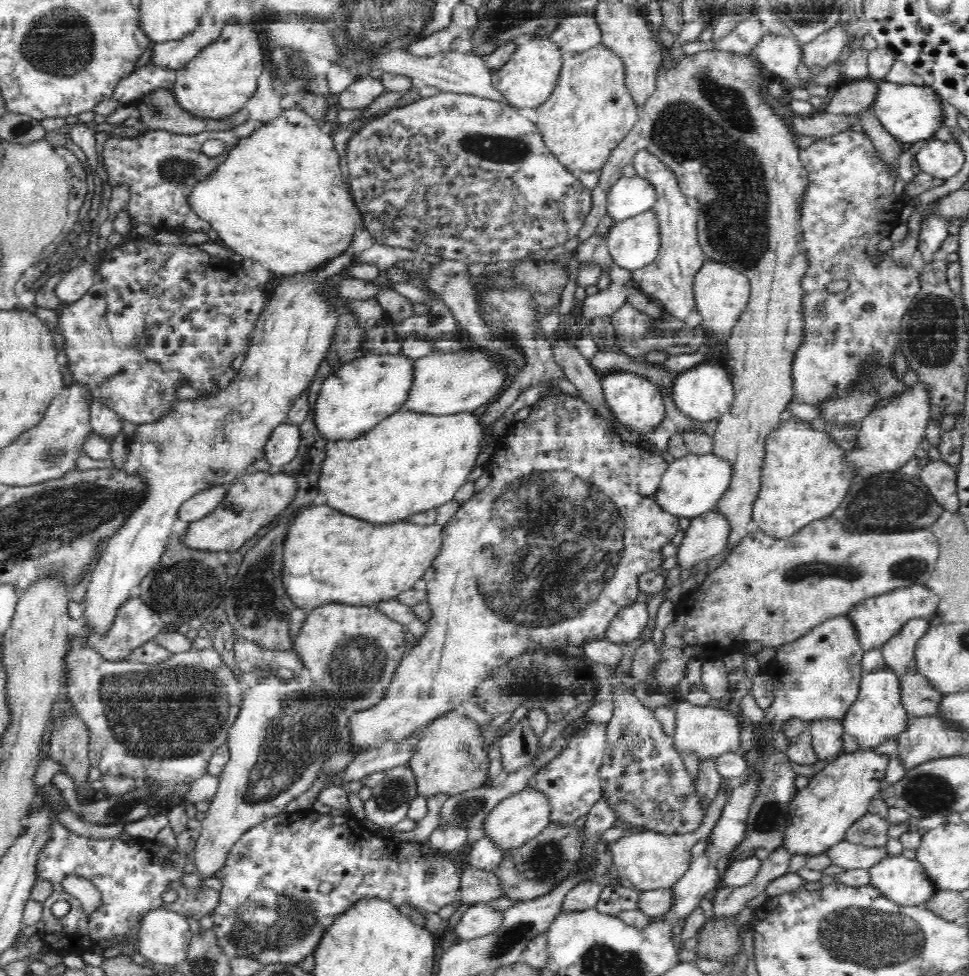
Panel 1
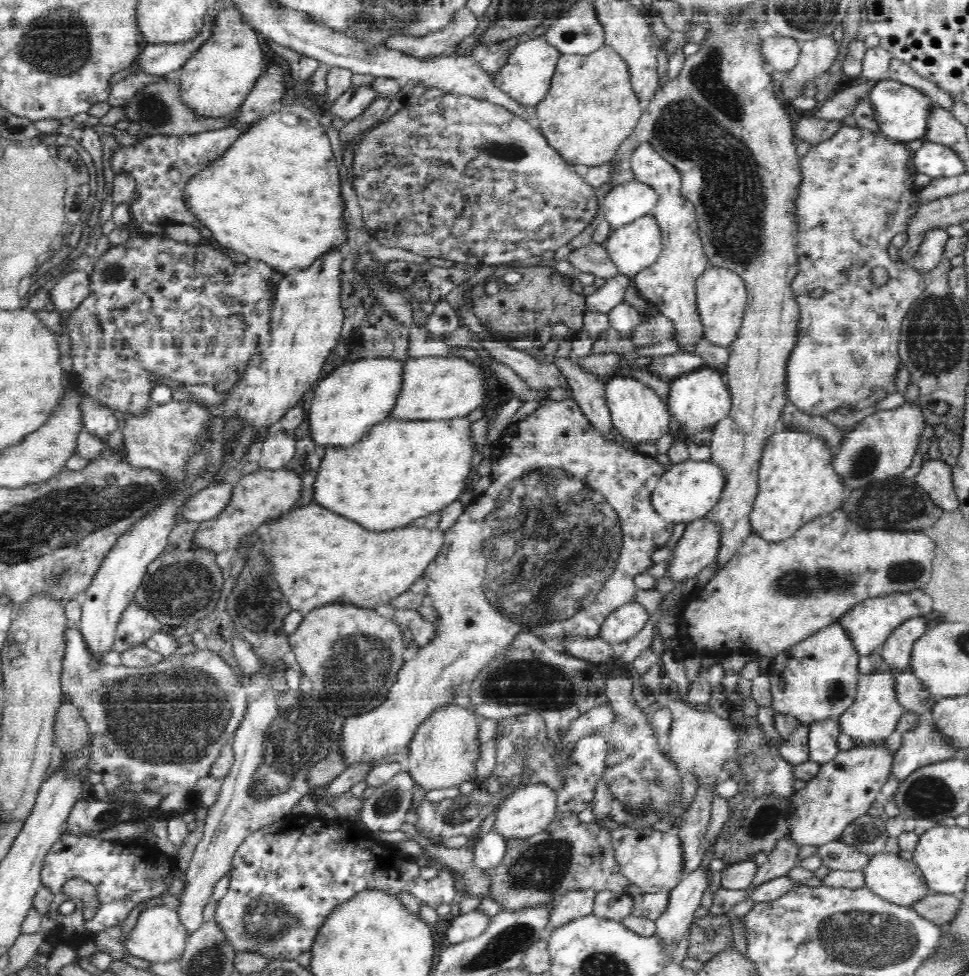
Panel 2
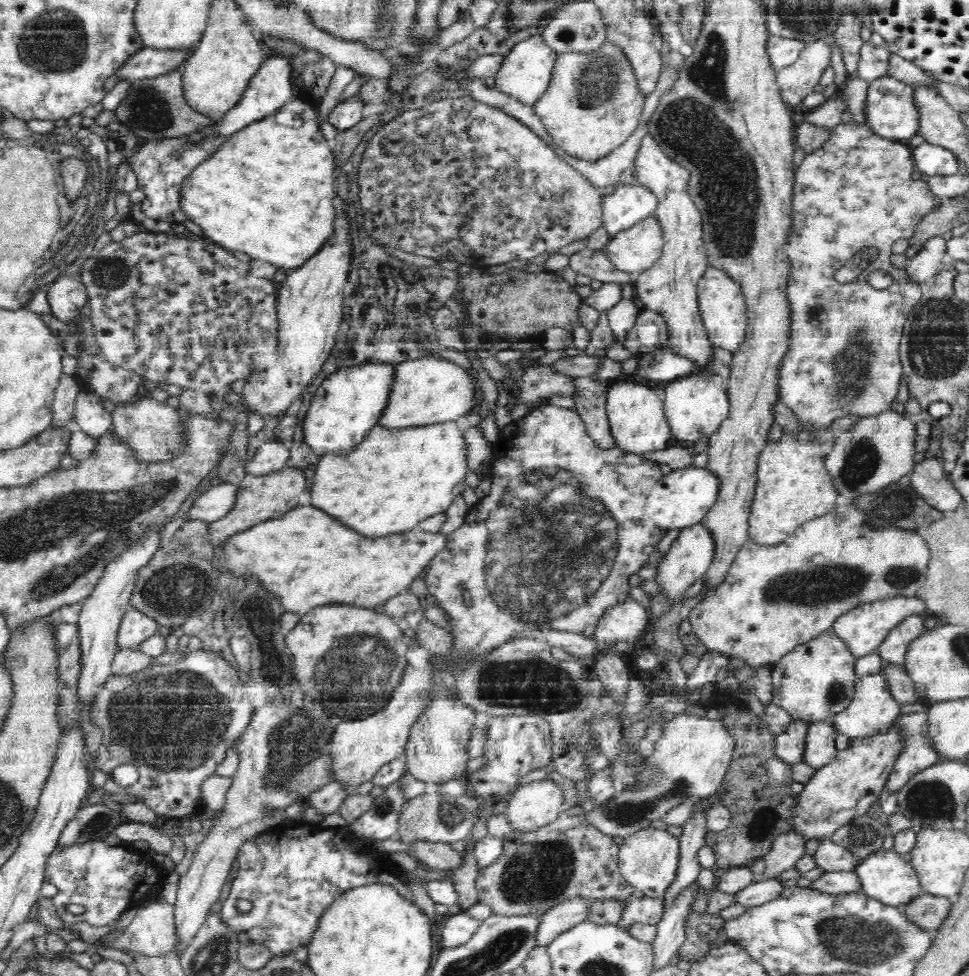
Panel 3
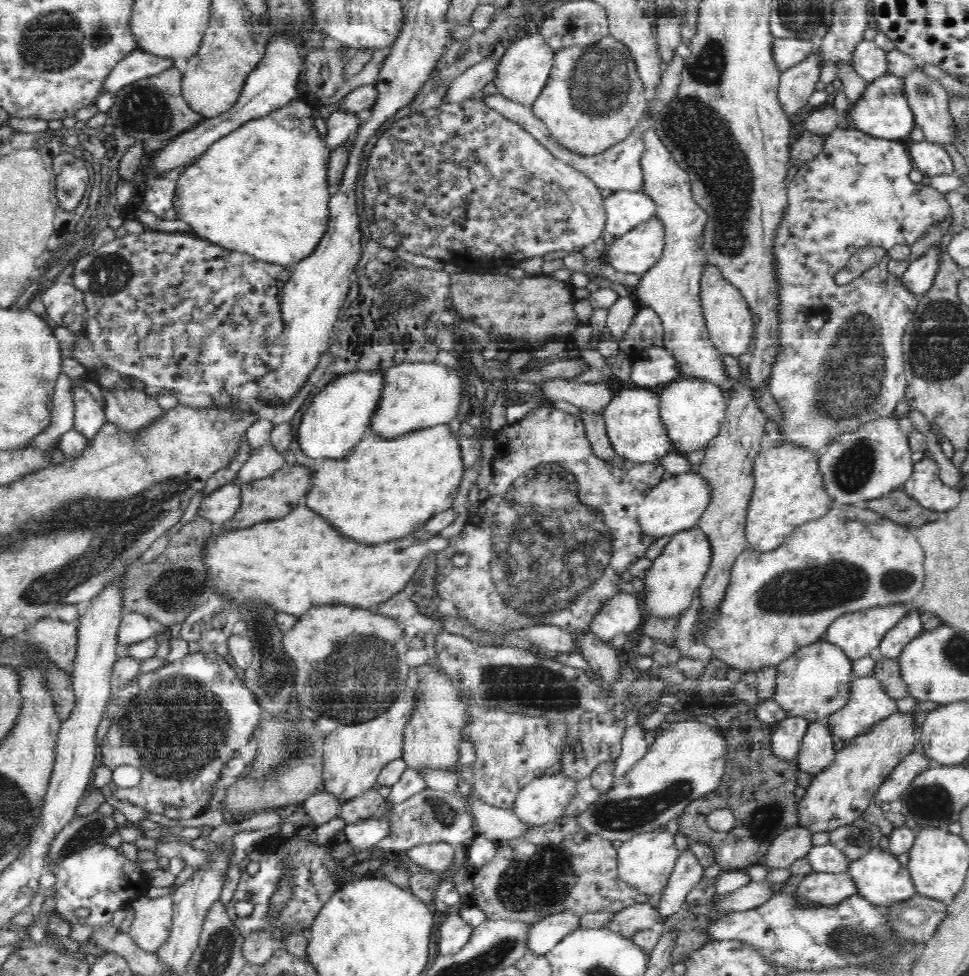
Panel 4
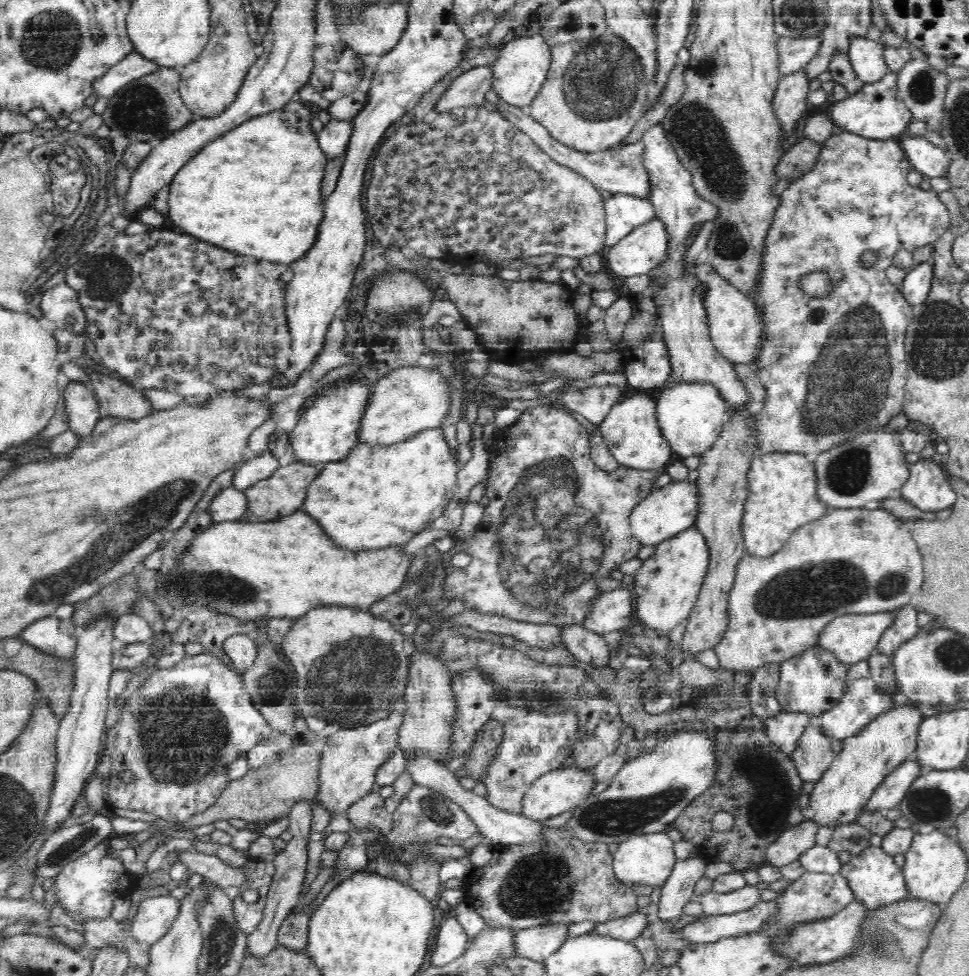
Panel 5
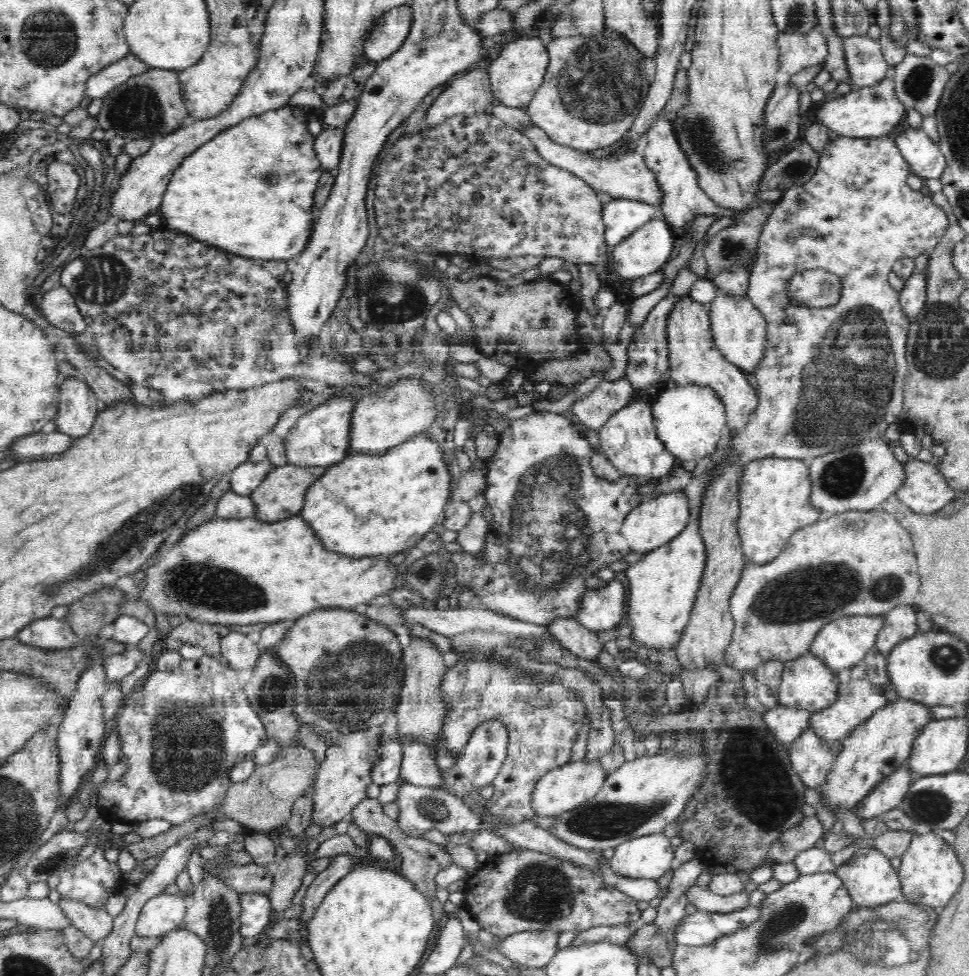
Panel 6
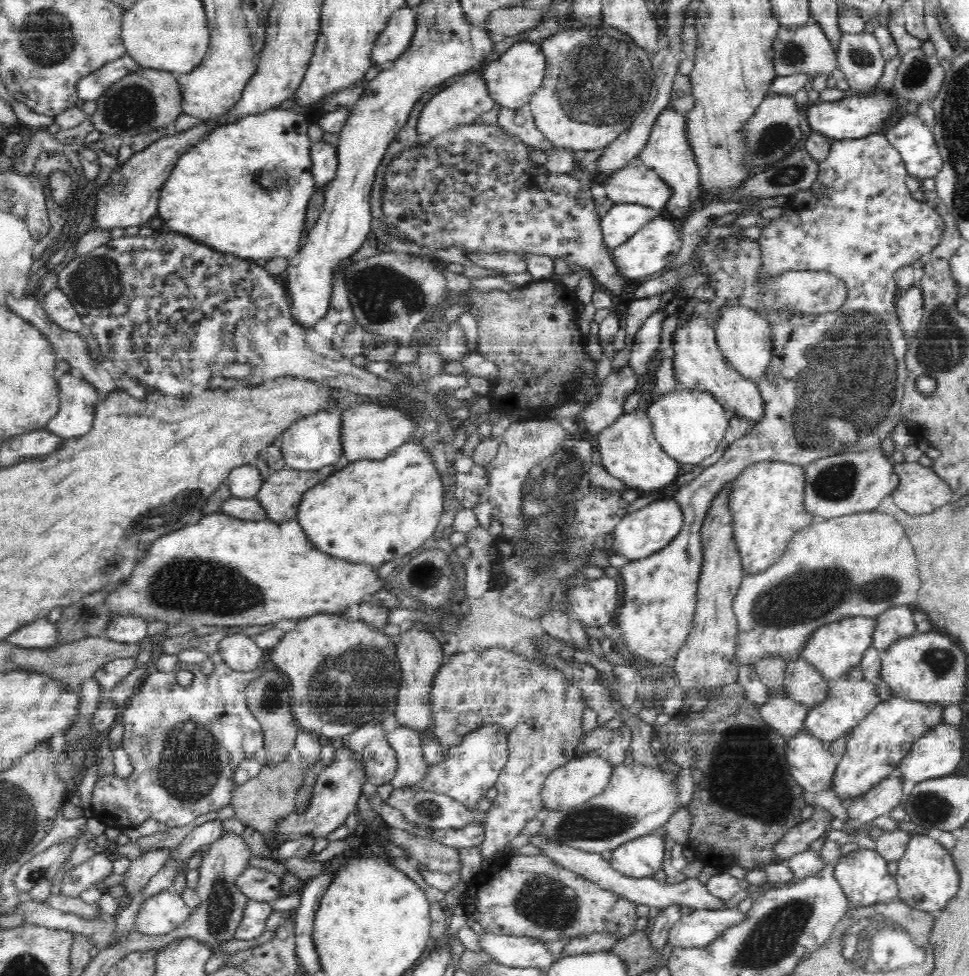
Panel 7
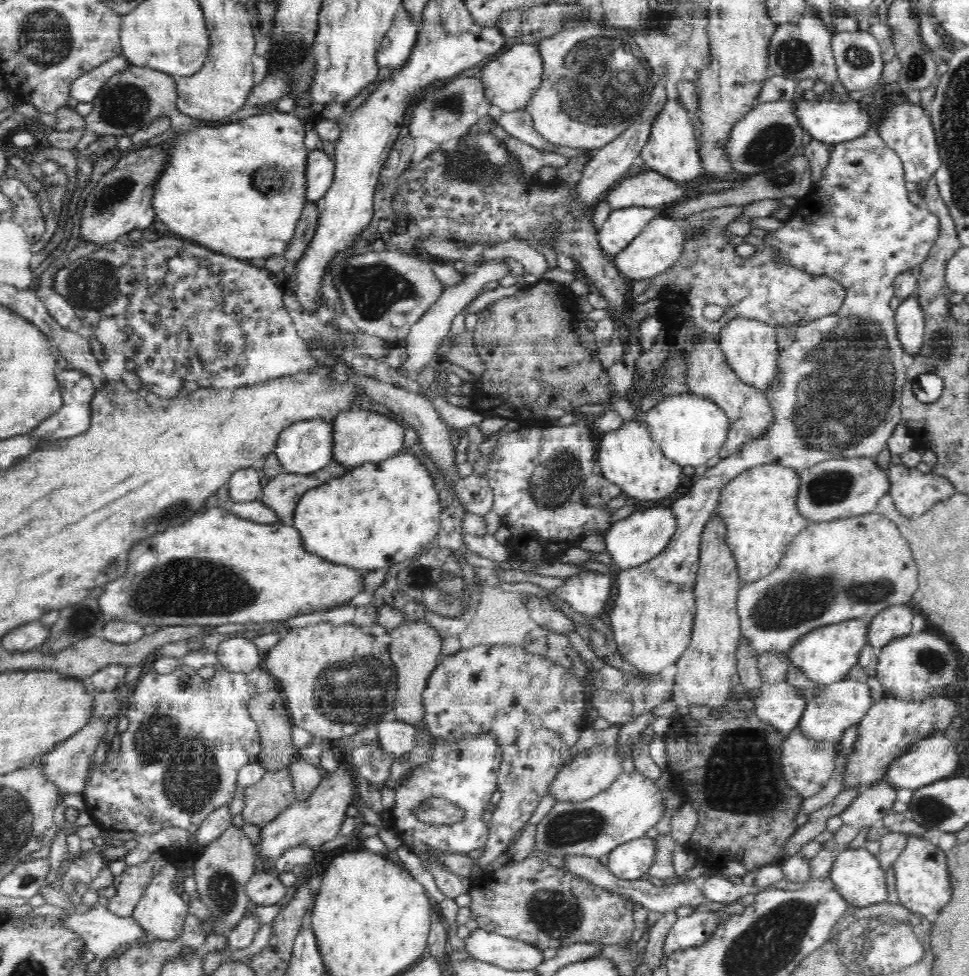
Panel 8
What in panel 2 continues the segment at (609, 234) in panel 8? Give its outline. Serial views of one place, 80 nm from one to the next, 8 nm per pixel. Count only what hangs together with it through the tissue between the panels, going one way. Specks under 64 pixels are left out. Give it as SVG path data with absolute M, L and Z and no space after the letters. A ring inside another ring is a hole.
M642 180L614 186L604 198L604 216L613 229L648 214L656 206L658 194Z

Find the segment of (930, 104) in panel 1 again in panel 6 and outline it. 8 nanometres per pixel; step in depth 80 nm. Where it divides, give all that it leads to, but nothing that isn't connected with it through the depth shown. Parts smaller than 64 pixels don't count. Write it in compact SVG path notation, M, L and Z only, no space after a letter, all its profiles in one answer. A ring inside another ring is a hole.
M890 72L884 80L872 86L862 86L851 90L846 96L833 98L826 102L817 113L820 123L841 136L880 139L888 137L890 132L898 130L898 126L906 118L907 108L895 95L895 80Z

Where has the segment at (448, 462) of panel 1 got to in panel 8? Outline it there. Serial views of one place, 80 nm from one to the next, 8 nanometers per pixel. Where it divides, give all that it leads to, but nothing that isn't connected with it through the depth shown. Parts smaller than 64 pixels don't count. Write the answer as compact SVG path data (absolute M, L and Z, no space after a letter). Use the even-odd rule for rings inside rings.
M402 448L386 460L356 464L342 476L332 477L324 484L307 490L297 501L293 524L302 533L308 552L320 552L320 556L338 564L375 570L422 553L425 545L436 538L442 511L434 473L414 449Z

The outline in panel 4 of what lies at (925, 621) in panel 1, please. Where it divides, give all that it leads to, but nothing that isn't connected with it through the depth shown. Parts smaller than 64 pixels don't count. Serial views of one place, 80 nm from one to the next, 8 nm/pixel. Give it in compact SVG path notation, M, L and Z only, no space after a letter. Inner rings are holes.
M914 612L904 620L900 620L900 623L884 636L879 646L884 658L898 661L904 648L924 632L921 615L919 612Z

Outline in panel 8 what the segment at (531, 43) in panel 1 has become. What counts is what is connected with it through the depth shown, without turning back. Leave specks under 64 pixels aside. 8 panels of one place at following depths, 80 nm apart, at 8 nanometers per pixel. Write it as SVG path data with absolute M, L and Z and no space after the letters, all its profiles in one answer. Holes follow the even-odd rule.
M514 42L506 50L486 63L478 75L485 86L491 103L504 110L520 110L527 106L536 89L543 81L543 56L537 44Z

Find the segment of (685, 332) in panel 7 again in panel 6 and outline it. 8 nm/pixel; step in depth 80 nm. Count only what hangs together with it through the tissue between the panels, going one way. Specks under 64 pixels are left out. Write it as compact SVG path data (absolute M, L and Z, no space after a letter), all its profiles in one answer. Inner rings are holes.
M690 294L673 295L672 305L669 306L665 317L665 327L670 363L668 383L678 386L700 384L714 388L725 407L726 427L741 433L749 423L752 413L756 411L759 398L748 379L744 377L742 369L728 362L712 342L707 306L692 299Z

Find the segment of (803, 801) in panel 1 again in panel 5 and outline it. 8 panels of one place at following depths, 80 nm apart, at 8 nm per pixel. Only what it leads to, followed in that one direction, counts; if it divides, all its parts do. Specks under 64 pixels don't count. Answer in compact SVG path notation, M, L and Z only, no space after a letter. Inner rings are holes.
M903 706L893 708L885 715L879 716L867 727L864 727L856 736L843 740L843 748L837 754L837 758L826 769L826 772L814 782L809 794L808 808L804 810L805 820L821 826L834 828L856 821L861 812L866 808L869 798L874 791L883 783L883 780L904 760L913 756L917 750L916 739L918 737L920 723L923 716L915 706Z

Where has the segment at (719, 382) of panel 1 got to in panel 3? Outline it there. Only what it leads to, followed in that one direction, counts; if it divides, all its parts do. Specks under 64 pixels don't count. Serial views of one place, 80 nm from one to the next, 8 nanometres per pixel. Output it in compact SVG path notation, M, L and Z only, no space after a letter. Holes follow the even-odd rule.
M696 370L678 379L673 379L662 386L661 395L664 402L668 424L671 425L671 436L692 445L700 437L708 437L730 412L730 398L716 382L712 371Z

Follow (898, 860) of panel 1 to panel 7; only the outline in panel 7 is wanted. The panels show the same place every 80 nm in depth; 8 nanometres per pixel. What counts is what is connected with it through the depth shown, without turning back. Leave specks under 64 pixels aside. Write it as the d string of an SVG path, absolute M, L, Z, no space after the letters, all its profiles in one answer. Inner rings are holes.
M858 848L857 851L841 857L835 866L834 876L839 880L844 894L854 907L867 907L878 903L886 903L899 897L899 887L896 877L888 871L888 862L880 853L868 848Z

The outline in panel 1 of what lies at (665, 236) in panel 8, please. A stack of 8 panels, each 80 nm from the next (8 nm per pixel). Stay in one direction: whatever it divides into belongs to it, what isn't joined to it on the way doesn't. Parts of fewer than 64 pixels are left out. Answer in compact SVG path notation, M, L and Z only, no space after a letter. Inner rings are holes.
M653 208L618 220L608 231L609 254L616 265L632 271L654 261L660 248L660 223Z

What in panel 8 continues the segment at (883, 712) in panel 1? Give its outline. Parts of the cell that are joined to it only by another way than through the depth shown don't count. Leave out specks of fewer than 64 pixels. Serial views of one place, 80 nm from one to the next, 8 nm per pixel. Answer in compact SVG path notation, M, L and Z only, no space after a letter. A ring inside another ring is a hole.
M847 676L840 682L824 686L819 692L819 698L807 703L799 728L812 739L838 742L842 739L843 732L858 724L874 703L870 695L870 686Z

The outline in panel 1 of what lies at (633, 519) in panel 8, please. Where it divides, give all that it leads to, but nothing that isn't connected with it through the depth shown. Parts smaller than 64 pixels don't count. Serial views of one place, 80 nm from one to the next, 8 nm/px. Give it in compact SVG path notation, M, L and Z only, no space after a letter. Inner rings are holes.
M715 452L708 454L688 453L675 458L664 473L657 499L668 512L680 517L694 517L706 510L712 510L728 490L733 477L731 460L718 456Z

